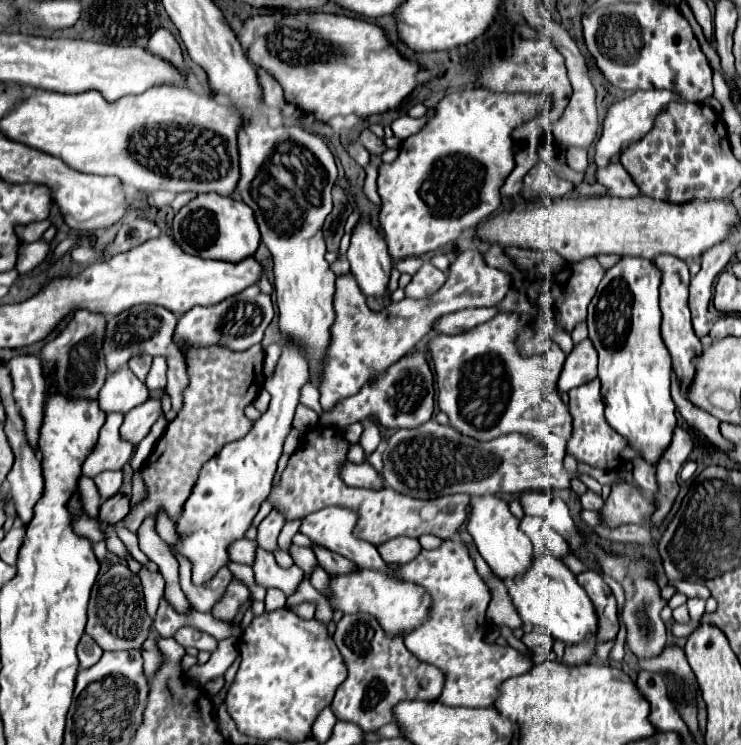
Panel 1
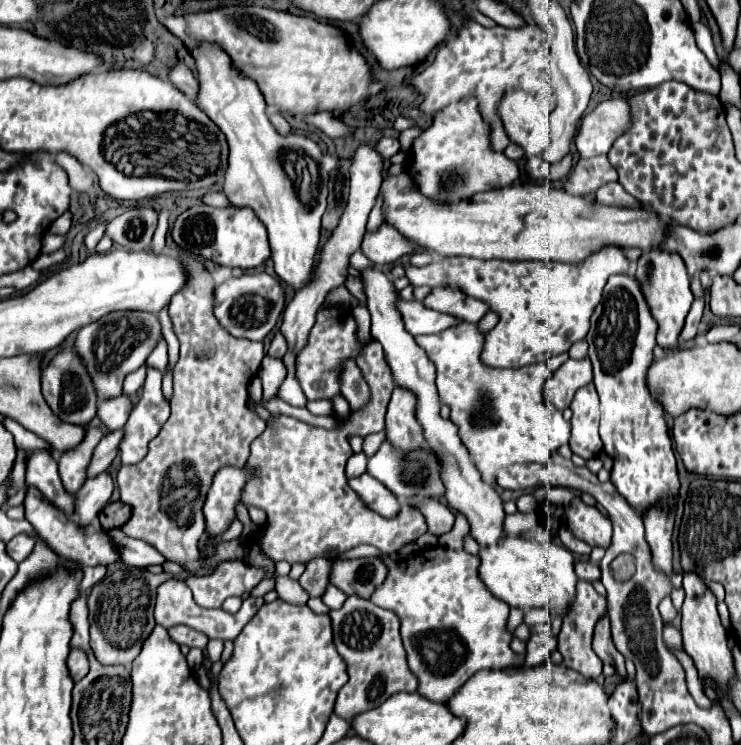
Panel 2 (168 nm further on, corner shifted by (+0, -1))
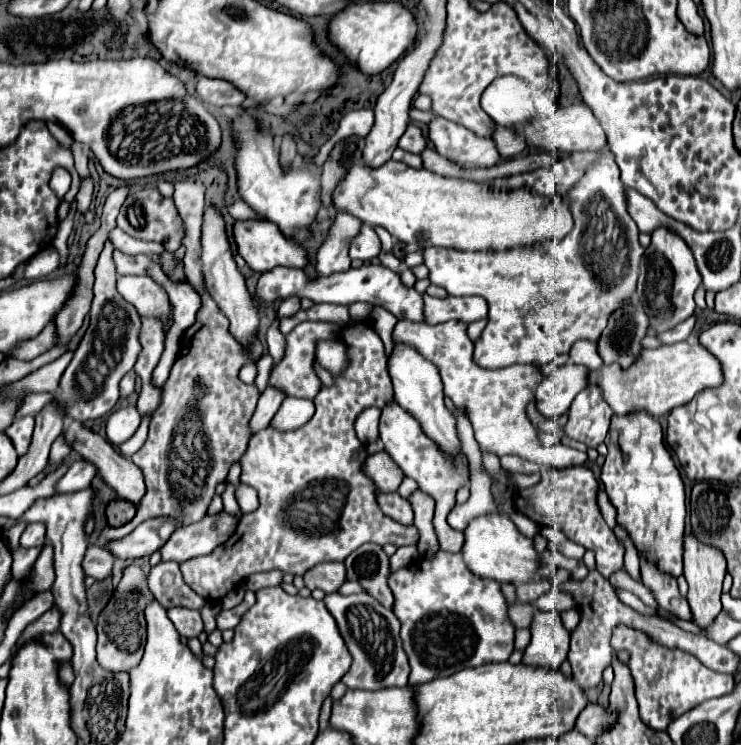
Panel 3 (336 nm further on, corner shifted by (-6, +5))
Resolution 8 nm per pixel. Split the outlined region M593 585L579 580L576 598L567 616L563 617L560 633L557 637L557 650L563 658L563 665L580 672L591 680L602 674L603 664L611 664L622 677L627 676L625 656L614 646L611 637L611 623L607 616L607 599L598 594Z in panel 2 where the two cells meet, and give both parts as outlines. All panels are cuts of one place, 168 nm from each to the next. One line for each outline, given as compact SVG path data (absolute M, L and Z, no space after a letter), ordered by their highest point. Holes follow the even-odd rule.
M579 580L576 598L567 616L563 617L560 633L557 637L557 650L563 658L563 665L580 672L581 675L591 680L596 680L602 674L603 663L593 653L593 631L601 616L607 615L607 599L598 594L593 585L585 580Z
M607 615L601 616L593 631L593 653L603 664L611 664L622 677L627 676L625 656L614 646L611 637L611 623Z

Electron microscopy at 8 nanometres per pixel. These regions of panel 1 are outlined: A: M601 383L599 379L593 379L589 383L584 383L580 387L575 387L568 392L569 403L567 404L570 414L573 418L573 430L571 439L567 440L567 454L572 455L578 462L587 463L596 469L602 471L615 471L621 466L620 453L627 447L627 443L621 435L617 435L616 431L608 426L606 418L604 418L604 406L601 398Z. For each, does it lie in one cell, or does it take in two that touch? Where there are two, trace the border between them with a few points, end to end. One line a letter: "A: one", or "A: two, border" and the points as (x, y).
A: one

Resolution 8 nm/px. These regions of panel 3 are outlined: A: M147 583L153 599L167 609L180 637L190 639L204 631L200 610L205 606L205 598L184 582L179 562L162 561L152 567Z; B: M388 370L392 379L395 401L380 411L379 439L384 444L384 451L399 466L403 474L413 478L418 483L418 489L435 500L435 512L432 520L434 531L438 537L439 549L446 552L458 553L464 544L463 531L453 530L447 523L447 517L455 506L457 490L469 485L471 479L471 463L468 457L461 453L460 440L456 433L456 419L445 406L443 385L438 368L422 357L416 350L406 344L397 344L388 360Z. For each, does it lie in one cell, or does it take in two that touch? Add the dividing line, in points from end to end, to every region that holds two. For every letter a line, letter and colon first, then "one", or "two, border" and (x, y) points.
A: two, border (167, 609), (171, 606), (181, 605), (195, 608), (199, 611)
B: two, border (395, 400), (420, 424), (421, 429), (443, 451), (449, 454), (460, 453)

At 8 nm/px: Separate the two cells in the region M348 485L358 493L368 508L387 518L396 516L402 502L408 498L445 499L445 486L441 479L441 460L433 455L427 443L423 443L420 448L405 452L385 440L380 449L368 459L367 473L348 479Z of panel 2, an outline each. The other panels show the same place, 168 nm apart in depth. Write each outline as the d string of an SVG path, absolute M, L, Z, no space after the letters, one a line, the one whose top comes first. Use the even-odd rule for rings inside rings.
M385 440L380 449L368 459L367 474L384 484L385 488L388 488L388 491L401 502L414 497L420 500L445 499L445 486L441 479L441 460L433 455L427 443L423 443L420 448L405 452Z
M367 473L348 479L348 485L358 493L368 508L378 512L381 516L390 518L396 516L400 511L402 502L399 498L393 496L384 484Z

